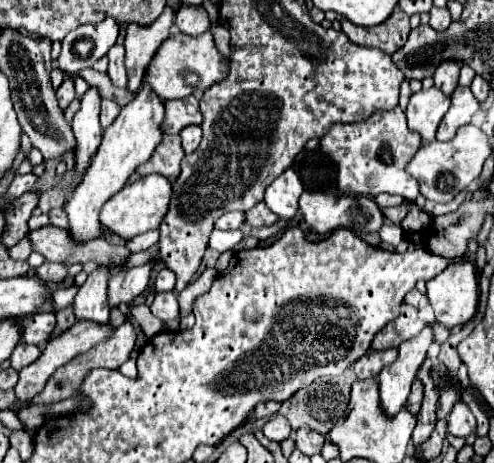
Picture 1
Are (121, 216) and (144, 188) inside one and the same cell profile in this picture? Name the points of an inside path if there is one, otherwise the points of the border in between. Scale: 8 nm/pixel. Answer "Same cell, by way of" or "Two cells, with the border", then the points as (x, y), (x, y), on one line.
Same cell, by way of (128, 201)

